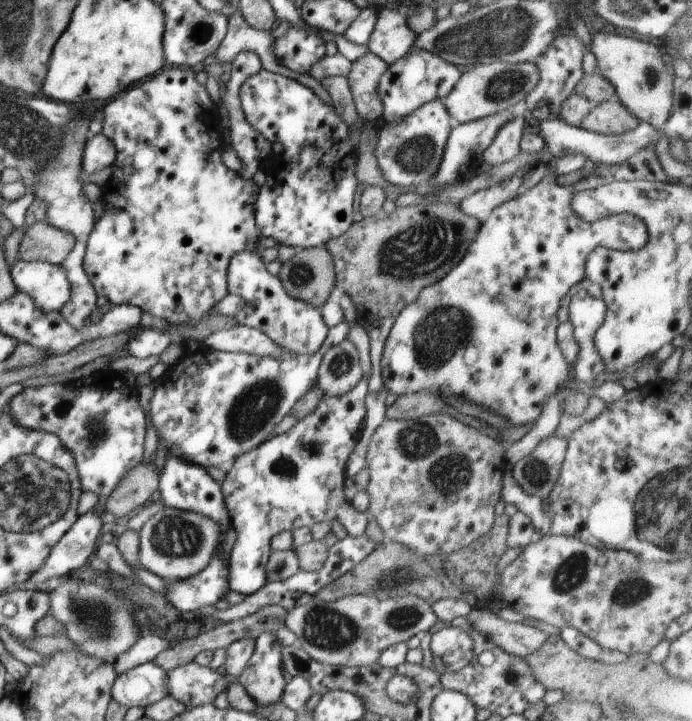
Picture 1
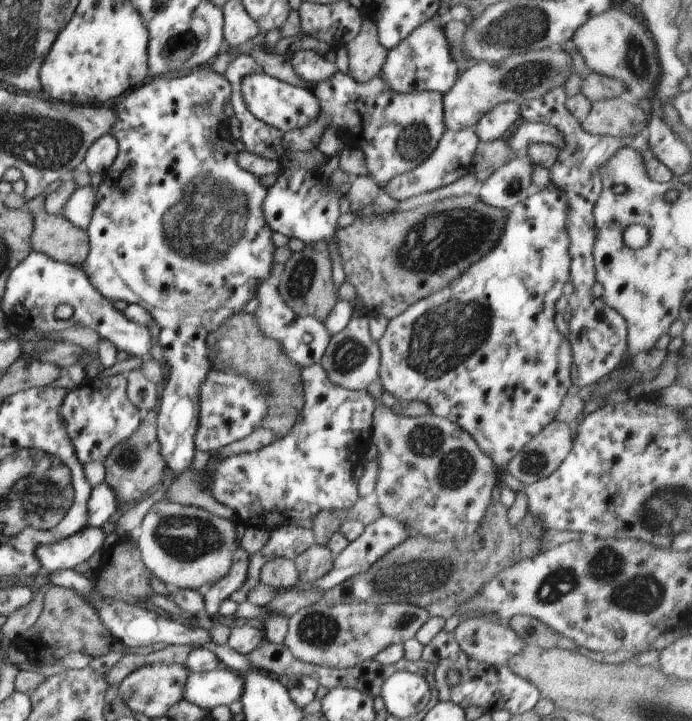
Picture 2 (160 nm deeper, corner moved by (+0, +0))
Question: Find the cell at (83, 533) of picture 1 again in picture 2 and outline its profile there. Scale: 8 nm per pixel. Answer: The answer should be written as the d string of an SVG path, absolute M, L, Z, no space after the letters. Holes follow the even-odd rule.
M106 481L94 486L88 501L89 519L87 526L101 528L104 522L115 519L118 508L116 501L116 493Z

